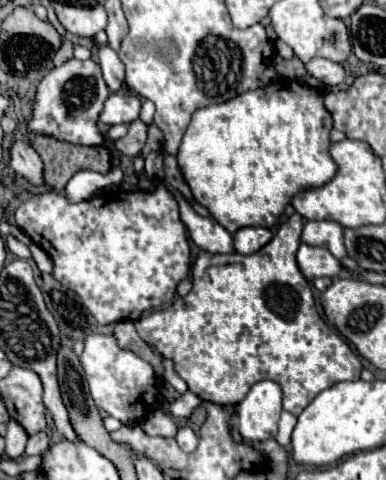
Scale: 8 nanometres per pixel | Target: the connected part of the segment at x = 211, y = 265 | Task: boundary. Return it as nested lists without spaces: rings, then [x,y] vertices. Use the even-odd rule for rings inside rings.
[[[293,213],[279,225],[273,239],[253,255],[211,255],[201,251],[193,265],[193,289],[185,297],[177,297],[167,309],[143,313],[135,321],[137,333],[163,357],[173,359],[179,377],[185,379],[189,391],[203,401],[233,407],[247,395],[253,383],[271,379],[283,389],[283,409],[299,415],[323,389],[339,381],[359,379],[359,357],[343,337],[319,317],[311,283],[303,277],[295,261],[295,253],[301,245],[301,231],[303,217]]]

